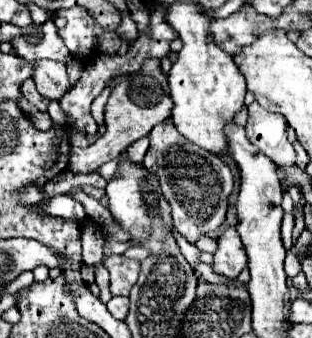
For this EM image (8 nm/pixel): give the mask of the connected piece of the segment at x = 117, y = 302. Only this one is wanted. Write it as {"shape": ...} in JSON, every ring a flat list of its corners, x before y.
{"shape":[[113,295,111,301,107,303,107,309,111,311,111,315,113,315,115,319,125,319,125,317,127,317,127,311,129,311,129,297]]}

